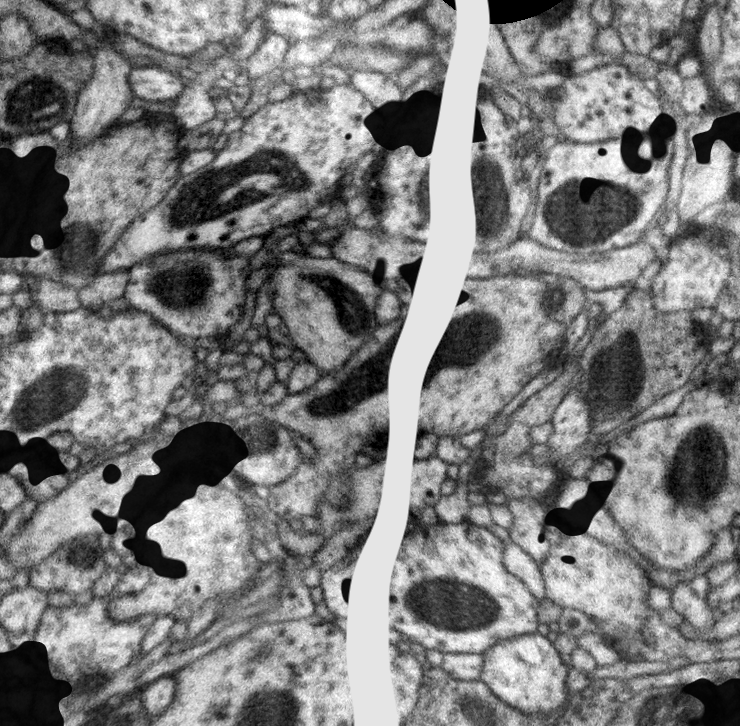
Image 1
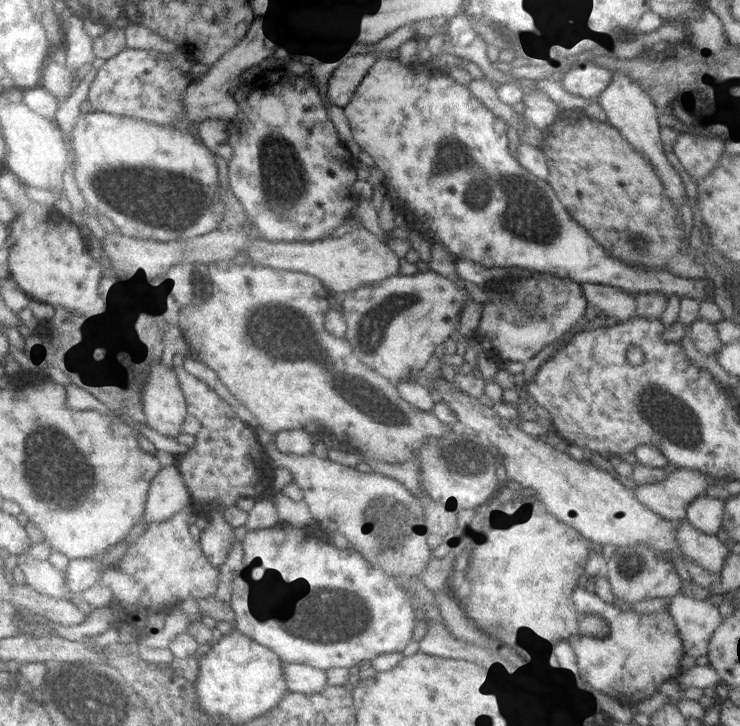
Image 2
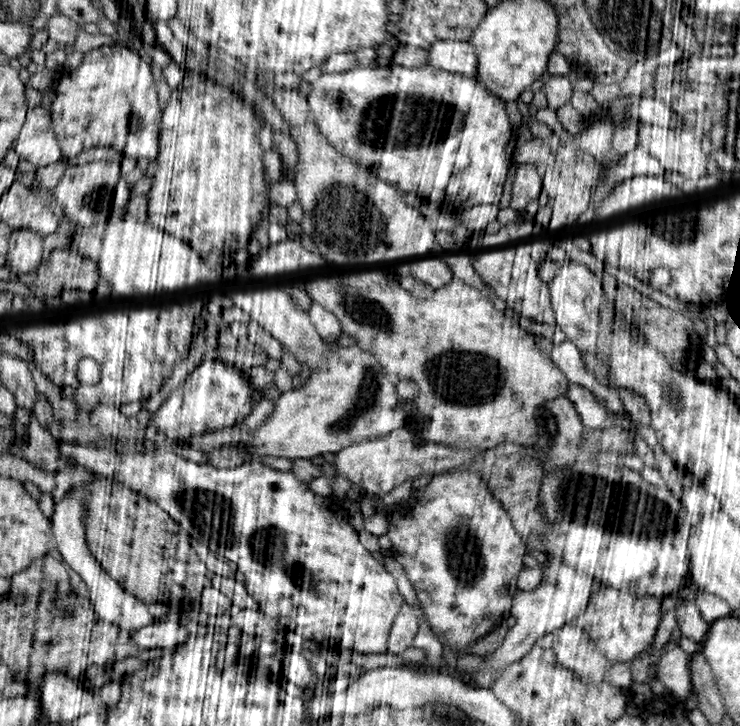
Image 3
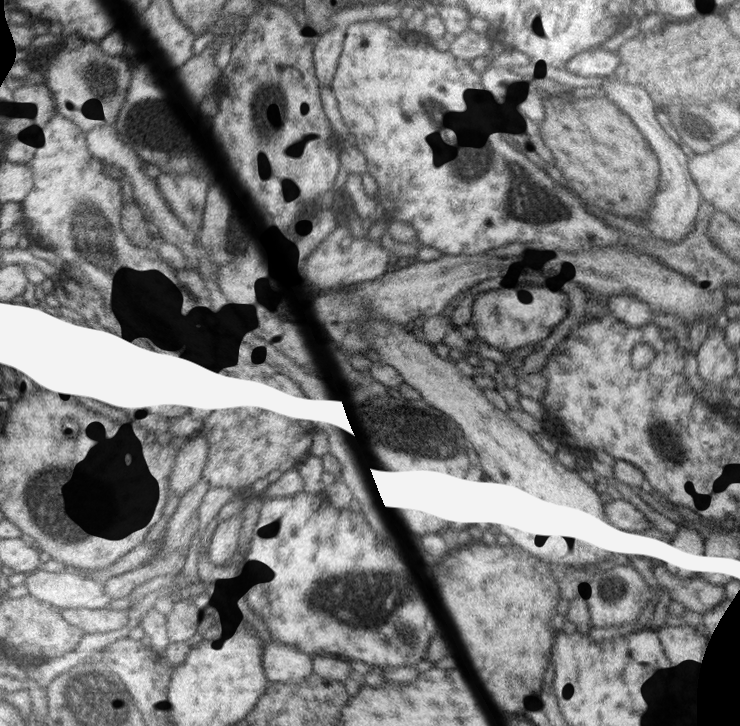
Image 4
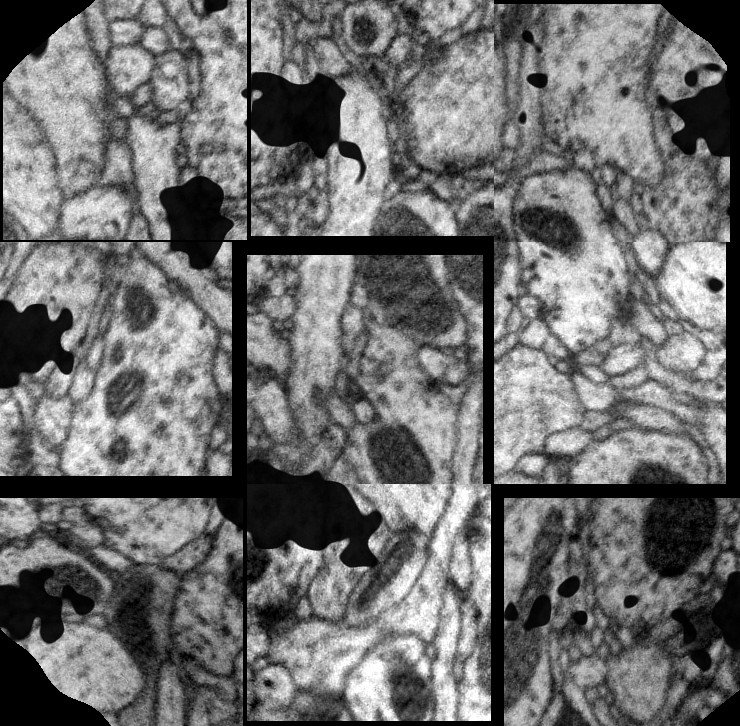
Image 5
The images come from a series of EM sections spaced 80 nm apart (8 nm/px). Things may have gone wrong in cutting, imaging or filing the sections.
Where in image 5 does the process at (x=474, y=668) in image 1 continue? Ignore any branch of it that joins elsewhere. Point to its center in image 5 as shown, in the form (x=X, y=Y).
(x=649, y=246)

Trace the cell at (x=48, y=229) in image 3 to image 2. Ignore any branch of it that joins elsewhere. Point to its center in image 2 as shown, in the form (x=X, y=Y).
(x=705, y=549)

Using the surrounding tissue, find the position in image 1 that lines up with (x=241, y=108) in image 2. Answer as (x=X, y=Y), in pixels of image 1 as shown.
(x=515, y=123)

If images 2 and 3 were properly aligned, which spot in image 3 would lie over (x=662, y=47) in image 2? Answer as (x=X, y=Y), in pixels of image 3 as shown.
(x=93, y=669)

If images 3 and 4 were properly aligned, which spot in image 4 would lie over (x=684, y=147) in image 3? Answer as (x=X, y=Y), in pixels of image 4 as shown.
(x=44, y=590)

